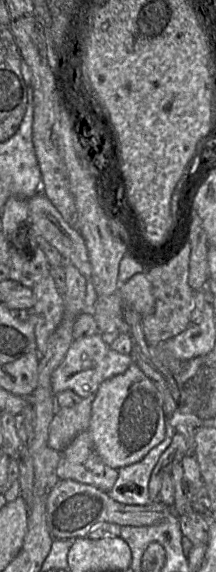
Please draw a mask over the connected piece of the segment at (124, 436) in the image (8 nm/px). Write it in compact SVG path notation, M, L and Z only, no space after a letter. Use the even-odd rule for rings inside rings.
M133 363L124 373L100 384L94 394L88 431L102 461L118 470L140 461L164 440L166 420L161 395L147 375Z

